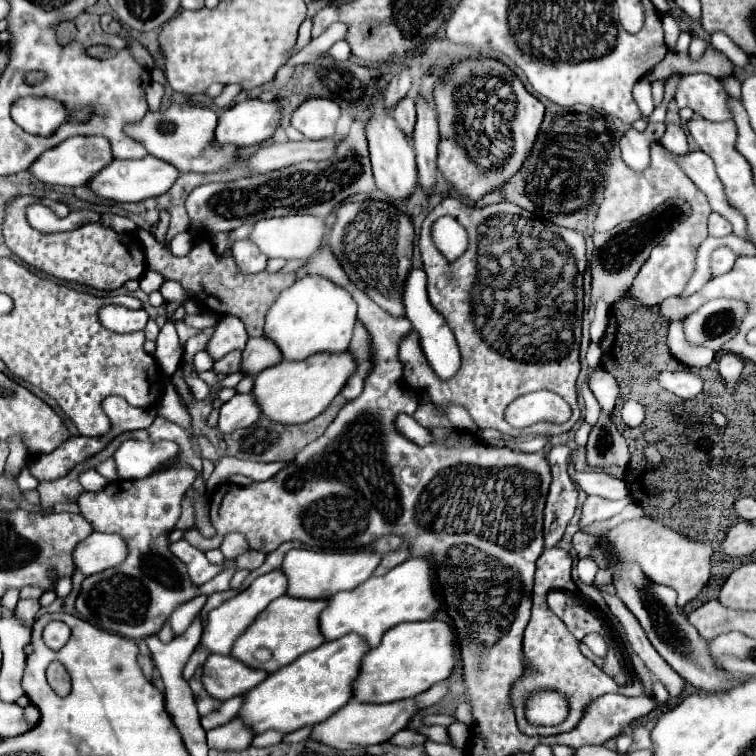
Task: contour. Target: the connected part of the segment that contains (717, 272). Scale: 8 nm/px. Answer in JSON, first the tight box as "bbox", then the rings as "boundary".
{"bbox":[711,248,735,276],"boundary":[[[717,248],[711,256],[711,276],[721,276],[729,272],[735,264],[735,254],[729,248]]]}

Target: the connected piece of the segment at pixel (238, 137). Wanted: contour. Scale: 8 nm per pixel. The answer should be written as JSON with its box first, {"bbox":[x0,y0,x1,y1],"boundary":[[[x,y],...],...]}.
{"bbox":[213,98,281,146],"boundary":[[[249,98],[221,112],[215,128],[213,146],[257,146],[271,138],[279,120],[281,120],[281,100],[261,102],[257,98]]]}

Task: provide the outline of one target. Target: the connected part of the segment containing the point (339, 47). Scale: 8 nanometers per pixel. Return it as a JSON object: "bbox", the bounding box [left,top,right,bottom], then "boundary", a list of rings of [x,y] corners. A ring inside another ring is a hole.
{"bbox":[329,40,351,60],"boundary":[[[339,40],[337,44],[333,44],[333,46],[329,48],[329,54],[333,54],[335,60],[347,60],[349,54],[351,54],[351,48],[349,48],[347,40]]]}

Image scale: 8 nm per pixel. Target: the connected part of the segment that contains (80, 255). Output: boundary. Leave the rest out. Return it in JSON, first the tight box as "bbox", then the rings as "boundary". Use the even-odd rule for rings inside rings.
{"bbox":[3,196,145,290],"boundary":[[[19,196],[9,208],[3,224],[3,238],[5,244],[11,248],[13,254],[17,254],[23,262],[29,266],[43,270],[59,280],[77,282],[89,288],[97,290],[117,290],[127,280],[141,278],[145,272],[145,256],[141,250],[141,244],[135,234],[117,234],[111,228],[105,228],[101,224],[87,224],[81,226],[77,232],[39,232],[25,220],[25,208],[31,204],[43,204],[51,208],[59,218],[69,214],[69,208],[61,202],[53,202],[49,198],[37,198],[37,196]]]}

